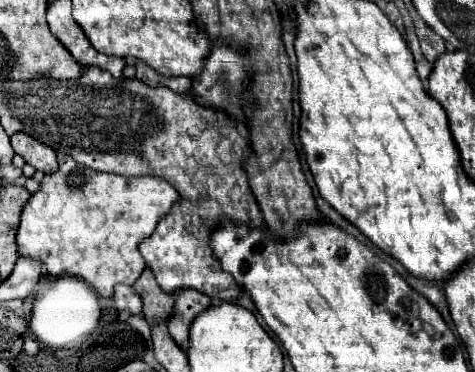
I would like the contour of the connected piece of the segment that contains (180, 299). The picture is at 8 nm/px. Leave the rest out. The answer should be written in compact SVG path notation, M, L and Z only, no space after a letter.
M184 288L174 294L174 310L172 310L170 318L166 320L166 326L176 344L186 348L186 336L188 336L188 328L190 328L194 316L198 312L206 310L210 304L212 304L212 300L206 294L192 290L192 288Z

